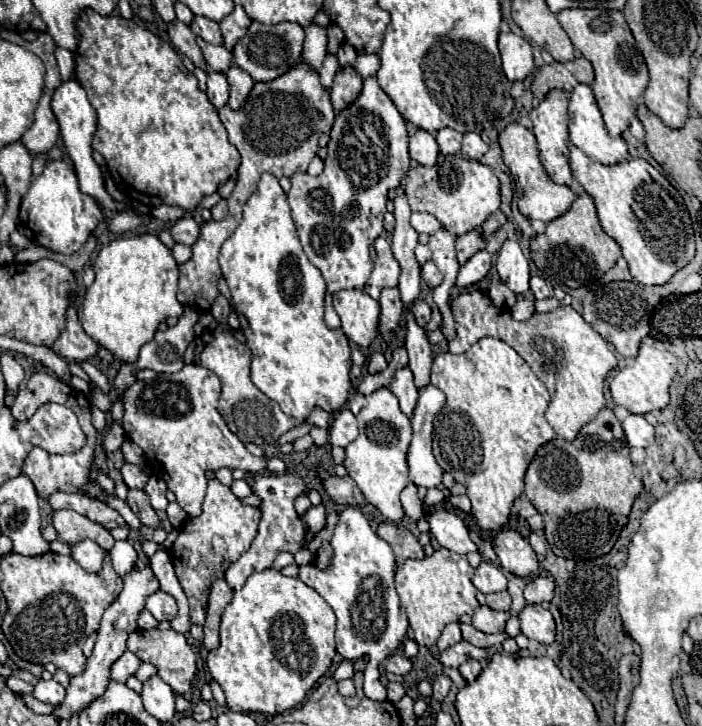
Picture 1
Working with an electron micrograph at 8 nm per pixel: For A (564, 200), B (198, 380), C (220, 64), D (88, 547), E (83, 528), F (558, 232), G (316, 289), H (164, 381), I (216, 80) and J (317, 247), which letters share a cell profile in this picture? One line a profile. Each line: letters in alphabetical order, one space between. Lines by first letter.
A
B H
C
D
E
F
G
I
J

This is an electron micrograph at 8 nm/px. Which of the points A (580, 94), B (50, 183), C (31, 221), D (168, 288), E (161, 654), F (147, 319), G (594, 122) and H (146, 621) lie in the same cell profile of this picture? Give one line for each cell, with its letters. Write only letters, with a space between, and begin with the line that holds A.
A G
B C
D F
E
H

